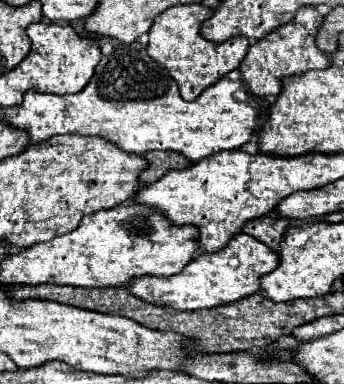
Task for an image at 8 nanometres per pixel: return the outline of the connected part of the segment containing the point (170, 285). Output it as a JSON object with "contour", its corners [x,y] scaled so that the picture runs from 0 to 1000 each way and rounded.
{"contour":[[[698,607],[686,612],[657,648],[634,659],[587,659],[570,680],[552,680],[529,711],[500,721],[407,721],[390,727],[372,758],[442,794],[500,799],[517,810],[570,810],[663,794],[727,773],[756,758],[756,721],[791,711],[814,690],[814,664],[779,648],[750,622]]]}

